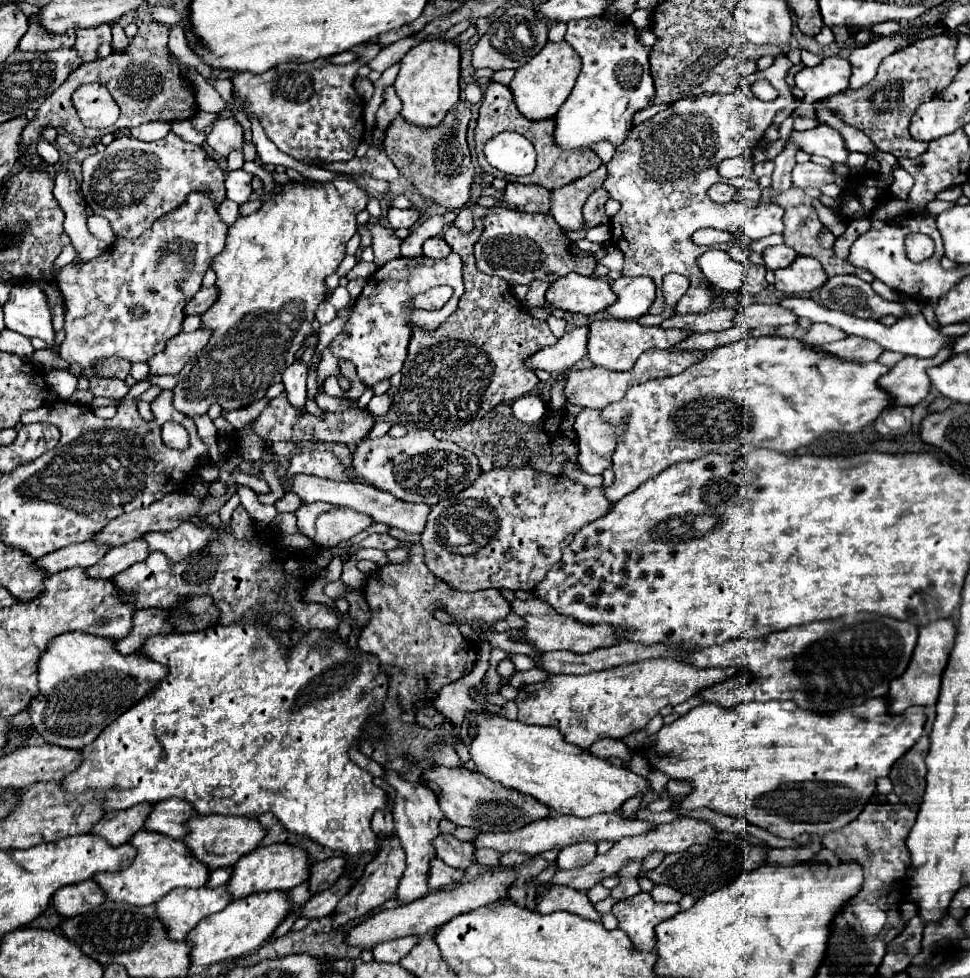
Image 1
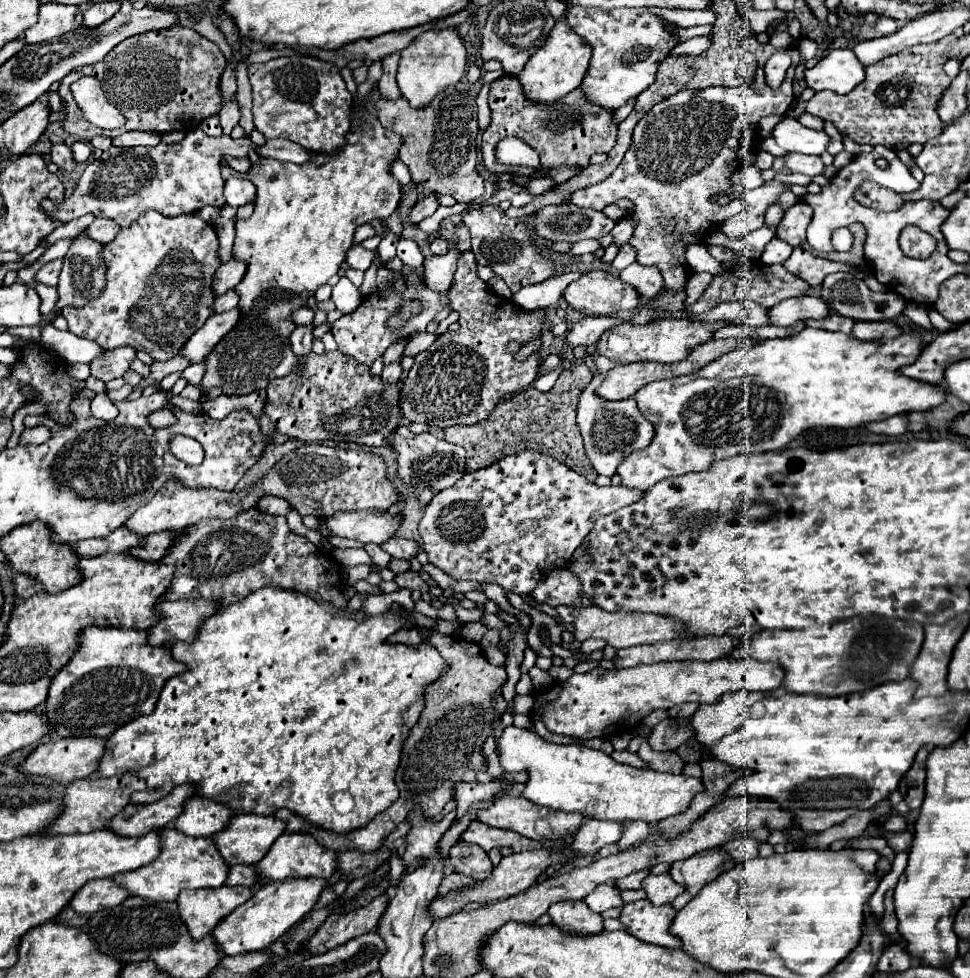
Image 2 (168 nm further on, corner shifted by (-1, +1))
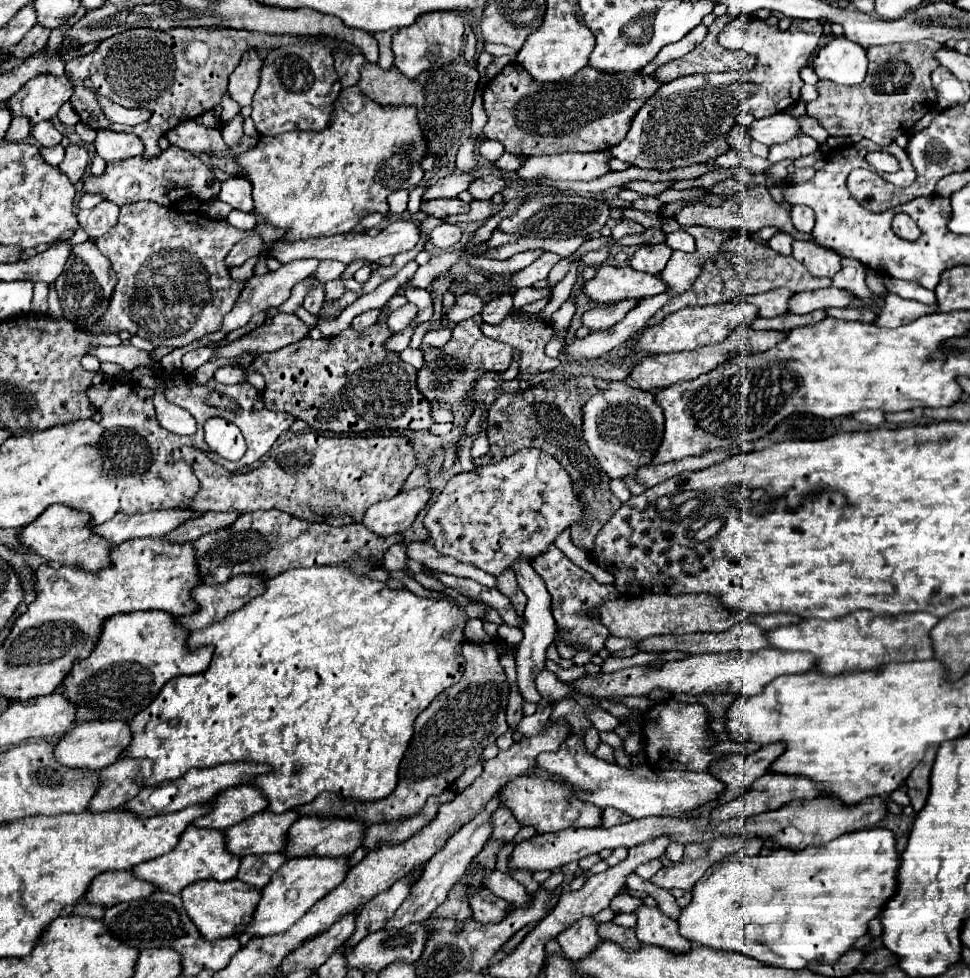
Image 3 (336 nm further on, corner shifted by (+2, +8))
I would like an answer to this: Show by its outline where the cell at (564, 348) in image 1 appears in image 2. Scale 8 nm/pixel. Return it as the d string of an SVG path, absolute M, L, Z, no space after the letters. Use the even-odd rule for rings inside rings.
M586 317L580 319L566 335L566 343L568 347L576 347L576 345L596 345L598 339L602 337L602 333L614 329L616 325L620 325L624 319L622 317Z

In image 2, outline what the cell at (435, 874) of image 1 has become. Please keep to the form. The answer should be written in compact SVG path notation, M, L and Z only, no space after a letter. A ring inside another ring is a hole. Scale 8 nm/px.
M450 871L450 873L446 873L446 877L442 879L440 895L448 895L448 893L454 891L454 889L462 889L462 887L470 887L470 885L474 885L474 881L472 881L470 877L460 875L460 873L456 873L456 871Z

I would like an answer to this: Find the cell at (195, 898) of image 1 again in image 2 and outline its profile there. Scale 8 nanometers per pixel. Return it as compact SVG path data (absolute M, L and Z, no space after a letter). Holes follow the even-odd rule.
M224 885L218 889L184 889L178 895L178 909L192 939L204 939L224 917L250 897L252 889L248 887Z

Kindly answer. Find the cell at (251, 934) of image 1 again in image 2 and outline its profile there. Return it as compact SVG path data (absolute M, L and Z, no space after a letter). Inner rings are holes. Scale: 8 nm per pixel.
M320 877L270 881L262 887L258 887L250 901L246 901L242 907L232 911L232 915L226 917L216 927L216 931L212 931L212 937L218 941L220 951L226 955L262 951L270 943L280 939L286 931L290 931L296 923L300 923L314 909L324 887L326 887L326 881Z

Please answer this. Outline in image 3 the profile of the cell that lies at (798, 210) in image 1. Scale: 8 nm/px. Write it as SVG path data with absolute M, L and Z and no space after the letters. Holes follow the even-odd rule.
M791 206L791 222L799 232L811 232L815 216L807 206Z

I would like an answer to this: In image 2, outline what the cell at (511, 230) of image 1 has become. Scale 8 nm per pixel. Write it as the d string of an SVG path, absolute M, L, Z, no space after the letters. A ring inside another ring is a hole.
M484 205L462 213L462 221L470 229L472 253L476 255L476 263L492 267L492 271L506 281L512 293L556 275L556 267L546 255L546 251L532 245L530 229L524 225L522 219L510 219L500 207Z

